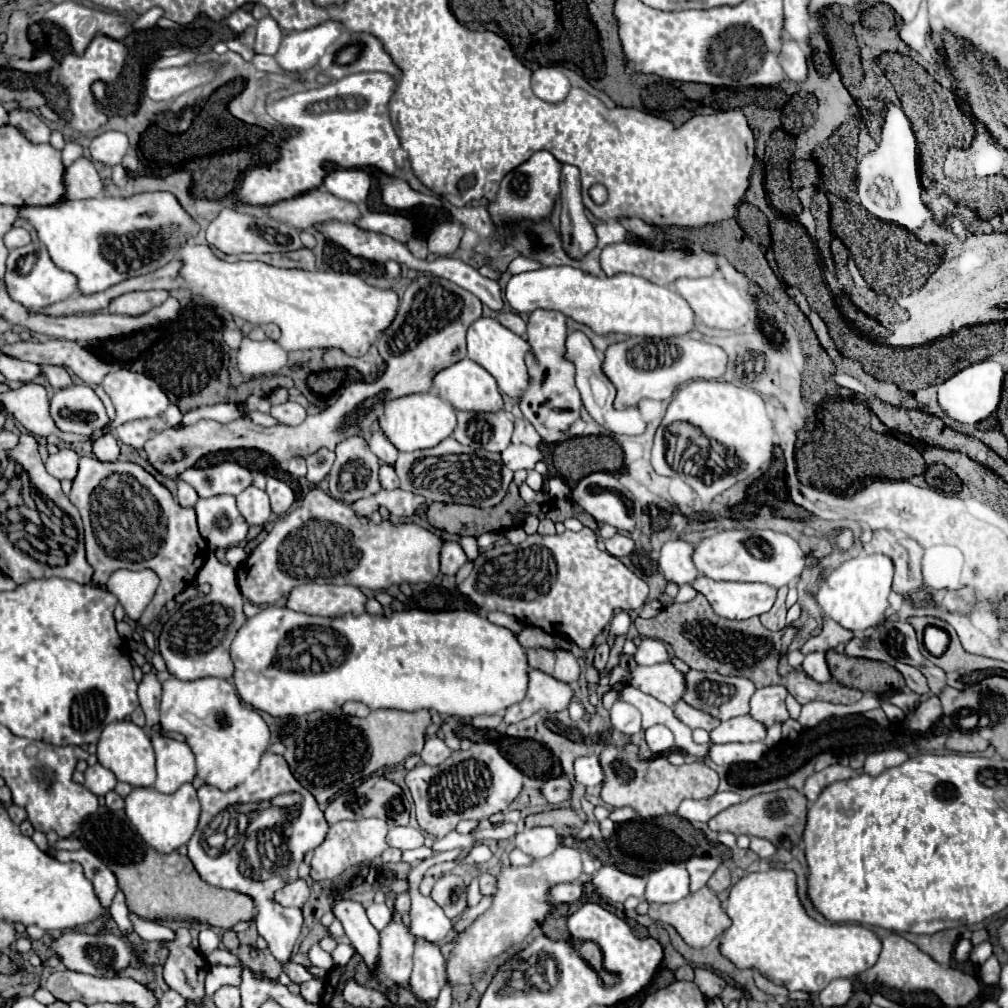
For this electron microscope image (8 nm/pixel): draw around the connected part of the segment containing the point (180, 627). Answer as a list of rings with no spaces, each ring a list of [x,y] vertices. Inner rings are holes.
[[[214,555],[208,557],[204,567],[200,569],[195,584],[207,583],[211,586],[208,595],[200,595],[196,599],[186,601],[172,617],[164,623],[162,633],[158,637],[158,649],[162,659],[166,661],[168,673],[182,681],[194,681],[200,677],[222,677],[230,679],[234,673],[234,665],[228,655],[228,647],[234,639],[234,631],[242,627],[246,621],[242,613],[244,597],[238,591],[237,574],[227,563],[216,561]]]

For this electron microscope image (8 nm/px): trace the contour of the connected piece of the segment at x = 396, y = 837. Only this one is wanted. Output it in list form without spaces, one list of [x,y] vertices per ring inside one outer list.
[[[392,827],[386,835],[386,843],[400,851],[416,849],[416,847],[424,845],[424,833],[414,827]]]

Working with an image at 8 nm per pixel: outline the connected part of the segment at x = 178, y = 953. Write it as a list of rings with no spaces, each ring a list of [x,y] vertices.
[[[186,927],[176,929],[176,937],[166,941],[168,959],[164,963],[164,981],[178,991],[184,999],[194,1005],[202,1005],[204,993],[204,977],[206,977],[206,961],[202,955],[190,945],[190,933]]]

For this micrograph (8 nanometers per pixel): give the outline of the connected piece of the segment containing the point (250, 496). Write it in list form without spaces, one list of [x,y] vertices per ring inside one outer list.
[[[252,485],[236,497],[236,505],[248,525],[264,525],[272,515],[266,491]]]

